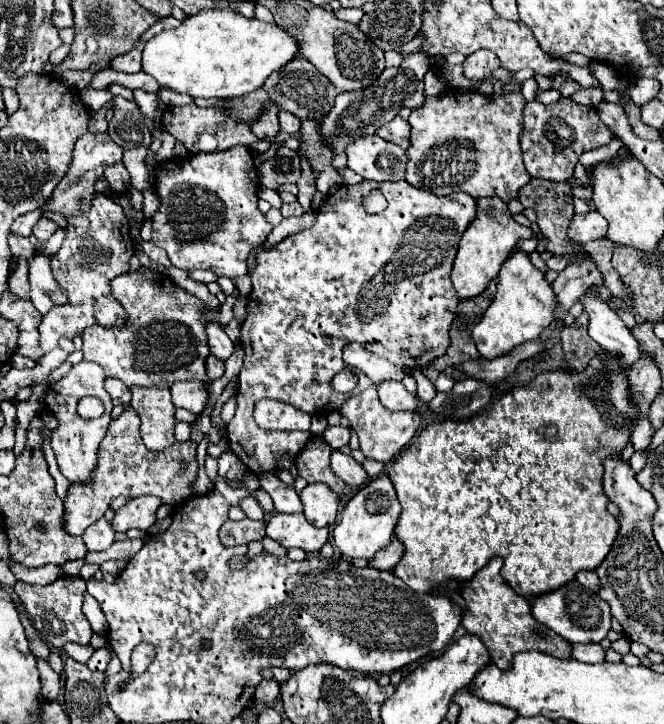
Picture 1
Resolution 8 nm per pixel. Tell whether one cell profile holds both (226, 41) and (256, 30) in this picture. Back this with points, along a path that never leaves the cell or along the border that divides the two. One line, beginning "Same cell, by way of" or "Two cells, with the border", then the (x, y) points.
Same cell, by way of (241, 36)

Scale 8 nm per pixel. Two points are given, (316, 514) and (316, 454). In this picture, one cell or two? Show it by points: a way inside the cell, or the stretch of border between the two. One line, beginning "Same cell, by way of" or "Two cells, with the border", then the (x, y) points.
Two cells, with the border (309, 484), (324, 483), (325, 485), (327, 485), (327, 487), (330, 487), (333, 491), (336, 491), (339, 495), (341, 495)

